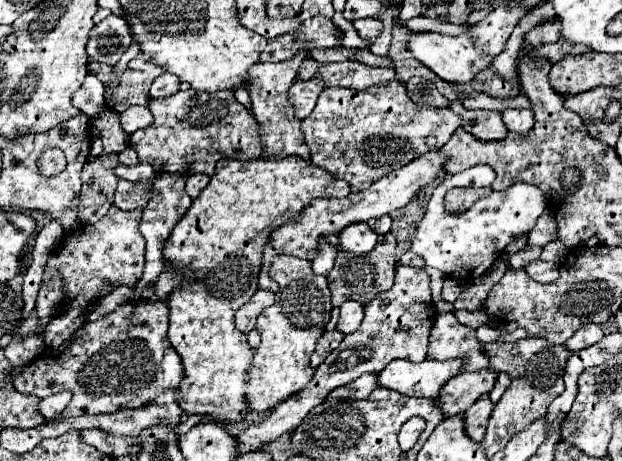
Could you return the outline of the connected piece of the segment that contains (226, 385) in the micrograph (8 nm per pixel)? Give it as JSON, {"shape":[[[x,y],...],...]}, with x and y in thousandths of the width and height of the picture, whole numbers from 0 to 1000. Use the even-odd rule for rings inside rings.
{"shape":[[[469,338],[469,343],[412,343],[412,347],[383,347],[383,343],[354,343],[347,356],[347,373],[338,386],[334,403],[318,421],[309,438],[305,456],[296,464],[293,482],[273,508],[273,525],[267,525],[267,560],[273,560],[277,577],[302,577],[296,581],[299,607],[289,629],[273,638],[273,716],[270,733],[280,759],[289,768],[296,790],[296,820],[289,829],[286,881],[299,898],[338,902],[347,915],[360,920],[386,920],[395,911],[402,894],[402,876],[395,868],[399,842],[399,803],[408,785],[408,759],[399,746],[392,720],[376,707],[376,677],[389,664],[408,633],[415,616],[415,586],[421,573],[421,538],[434,499],[447,495],[453,482],[479,469],[479,460],[498,443],[505,430],[556,430],[563,421],[563,403],[553,390],[543,390],[524,369],[514,369],[498,347]]]}

